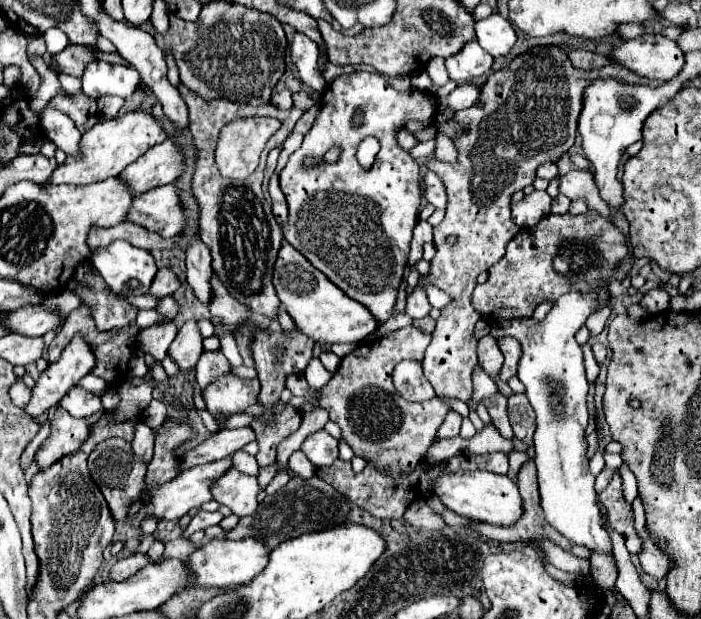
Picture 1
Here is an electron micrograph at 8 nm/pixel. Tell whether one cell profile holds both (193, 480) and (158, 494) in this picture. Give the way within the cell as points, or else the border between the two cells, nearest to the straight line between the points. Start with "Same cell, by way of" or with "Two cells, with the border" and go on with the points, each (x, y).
Same cell, by way of (176, 487)

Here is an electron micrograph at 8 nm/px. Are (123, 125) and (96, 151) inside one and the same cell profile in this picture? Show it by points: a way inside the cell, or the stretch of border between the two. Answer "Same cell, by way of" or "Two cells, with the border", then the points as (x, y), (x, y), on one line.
Same cell, by way of (101, 153)

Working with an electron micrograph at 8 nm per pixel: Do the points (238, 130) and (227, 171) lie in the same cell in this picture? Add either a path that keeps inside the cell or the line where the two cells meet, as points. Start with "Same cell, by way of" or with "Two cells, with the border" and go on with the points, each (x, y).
Same cell, by way of (233, 151)

